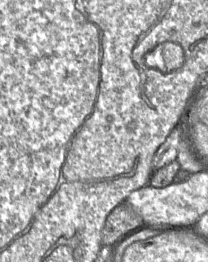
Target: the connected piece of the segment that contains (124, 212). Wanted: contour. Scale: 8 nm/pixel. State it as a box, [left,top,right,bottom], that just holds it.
[102,201,148,245]

